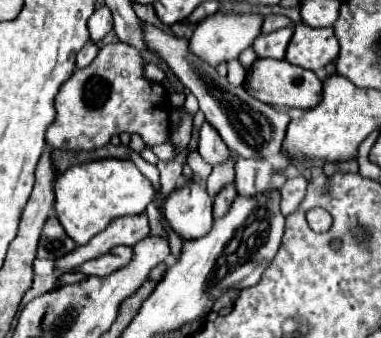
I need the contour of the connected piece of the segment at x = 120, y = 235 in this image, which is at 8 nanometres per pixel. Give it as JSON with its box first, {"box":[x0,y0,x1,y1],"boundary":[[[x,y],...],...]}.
{"box":[56,213,150,273],"boundary":[[[146,213],[124,215],[118,219],[112,219],[112,223],[110,223],[110,227],[106,227],[106,231],[98,233],[90,243],[80,245],[74,251],[70,251],[68,255],[64,255],[56,263],[56,269],[70,273],[78,265],[82,265],[90,259],[96,259],[98,255],[104,255],[106,251],[110,251],[110,247],[116,247],[116,245],[132,247],[134,243],[142,241],[148,233],[150,233],[150,223],[148,223]]]}

